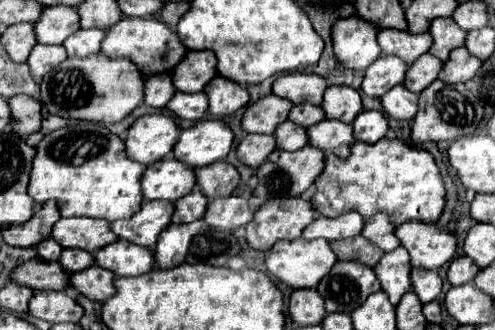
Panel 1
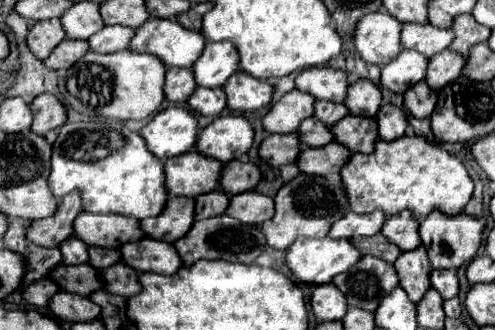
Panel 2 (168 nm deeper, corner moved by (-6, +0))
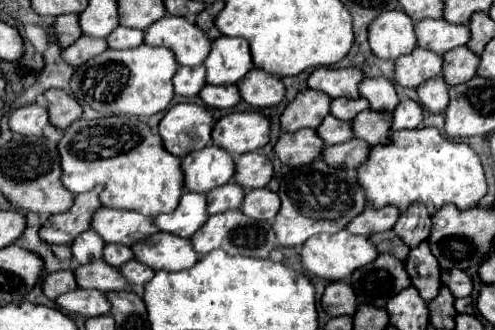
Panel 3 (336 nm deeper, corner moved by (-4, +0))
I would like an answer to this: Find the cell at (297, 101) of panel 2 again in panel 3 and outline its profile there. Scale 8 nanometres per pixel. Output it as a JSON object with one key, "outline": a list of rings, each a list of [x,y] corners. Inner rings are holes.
{"outline":[[[303,90],[289,102],[279,118],[281,130],[295,132],[299,128],[317,128],[329,114],[331,98],[319,90]]]}

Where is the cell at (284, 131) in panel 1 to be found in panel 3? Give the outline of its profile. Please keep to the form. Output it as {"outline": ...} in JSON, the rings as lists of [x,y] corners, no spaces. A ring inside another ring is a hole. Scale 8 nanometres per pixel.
{"outline":[[[325,116],[325,120],[317,128],[317,134],[321,134],[325,144],[341,144],[353,138],[351,122],[337,120],[335,116]]]}

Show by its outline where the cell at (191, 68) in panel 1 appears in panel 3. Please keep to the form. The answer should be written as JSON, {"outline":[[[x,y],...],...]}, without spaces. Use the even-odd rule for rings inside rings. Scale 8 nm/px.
{"outline":[[[227,36],[215,38],[211,42],[211,52],[205,60],[205,68],[207,84],[237,84],[253,68],[247,40]]]}

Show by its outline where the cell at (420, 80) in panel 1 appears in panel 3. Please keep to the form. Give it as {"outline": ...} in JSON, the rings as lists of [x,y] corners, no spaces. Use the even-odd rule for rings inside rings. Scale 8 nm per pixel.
{"outline":[[[457,46],[443,54],[443,78],[451,86],[463,84],[475,76],[479,64],[479,56],[475,56],[467,46]]]}

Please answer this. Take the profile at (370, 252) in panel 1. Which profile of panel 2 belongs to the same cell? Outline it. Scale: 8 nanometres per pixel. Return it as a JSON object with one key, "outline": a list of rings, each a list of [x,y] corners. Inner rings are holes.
{"outline":[[[375,234],[375,236],[369,236],[363,240],[363,254],[371,254],[371,256],[383,258],[393,264],[399,258],[401,248],[395,246],[393,242],[389,242],[383,234]]]}

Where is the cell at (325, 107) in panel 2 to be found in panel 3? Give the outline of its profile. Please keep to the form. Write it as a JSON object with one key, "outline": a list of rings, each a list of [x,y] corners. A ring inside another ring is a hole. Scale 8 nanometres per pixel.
{"outline":[[[335,98],[331,102],[331,116],[339,120],[353,120],[361,110],[367,110],[369,104],[363,98],[349,100],[349,98]]]}

